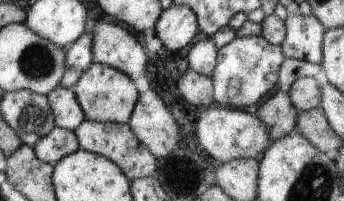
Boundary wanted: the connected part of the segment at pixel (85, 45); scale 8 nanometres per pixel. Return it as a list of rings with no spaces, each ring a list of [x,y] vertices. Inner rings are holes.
[[[85,32],[70,45],[70,48],[66,48],[66,74],[60,81],[59,87],[71,89],[82,73],[93,63],[91,46],[92,35]]]

